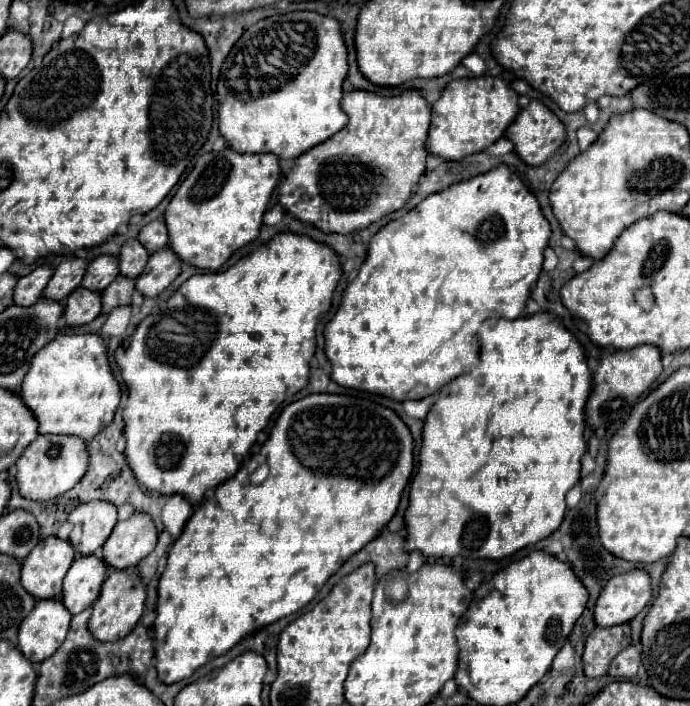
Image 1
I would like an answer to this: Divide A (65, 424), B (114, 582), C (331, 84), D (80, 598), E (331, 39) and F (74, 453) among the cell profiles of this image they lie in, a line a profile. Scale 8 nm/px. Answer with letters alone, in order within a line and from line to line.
A
B
C E
D
F

